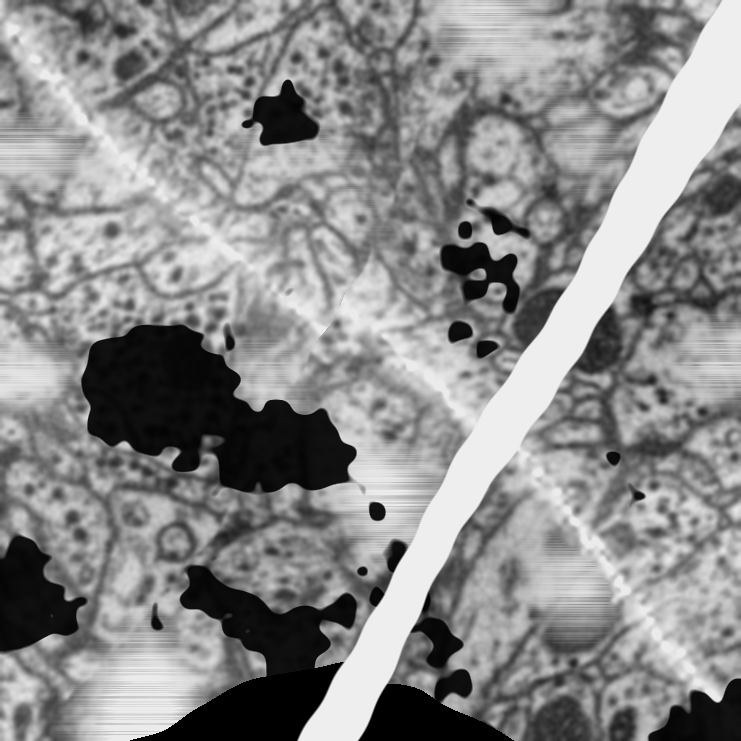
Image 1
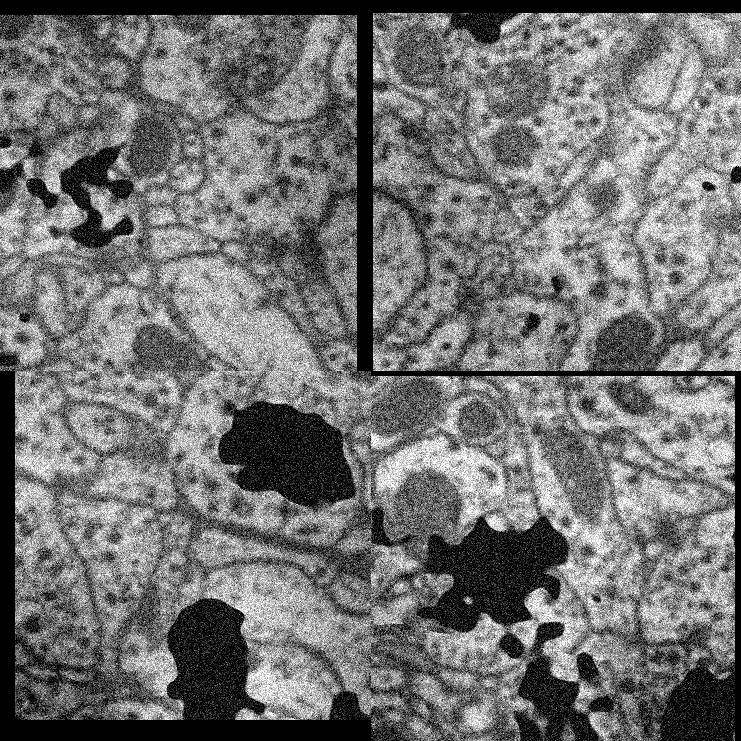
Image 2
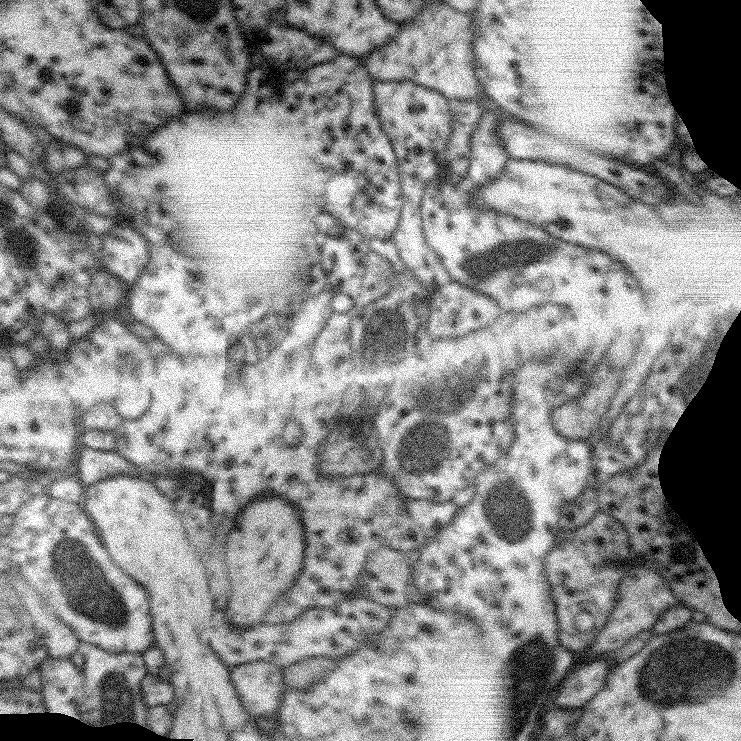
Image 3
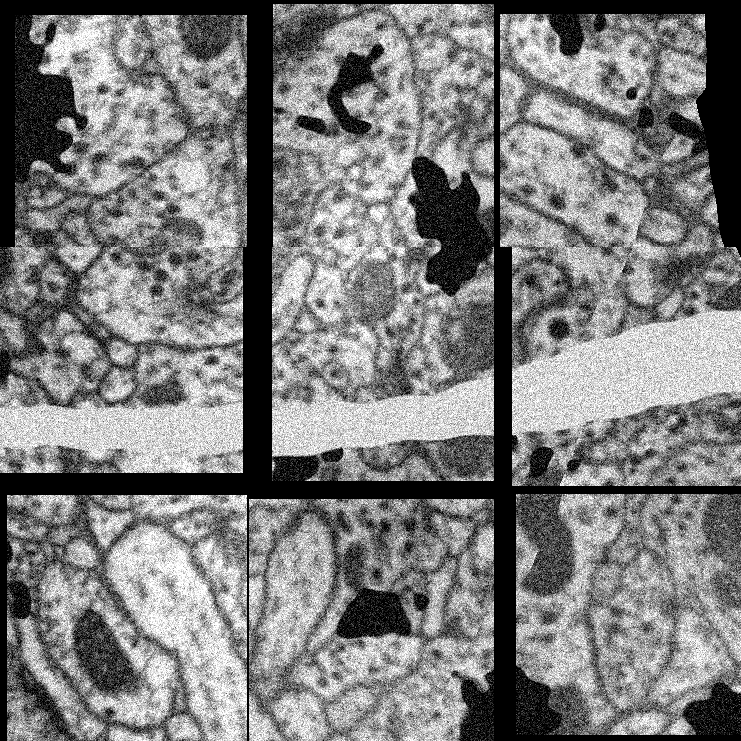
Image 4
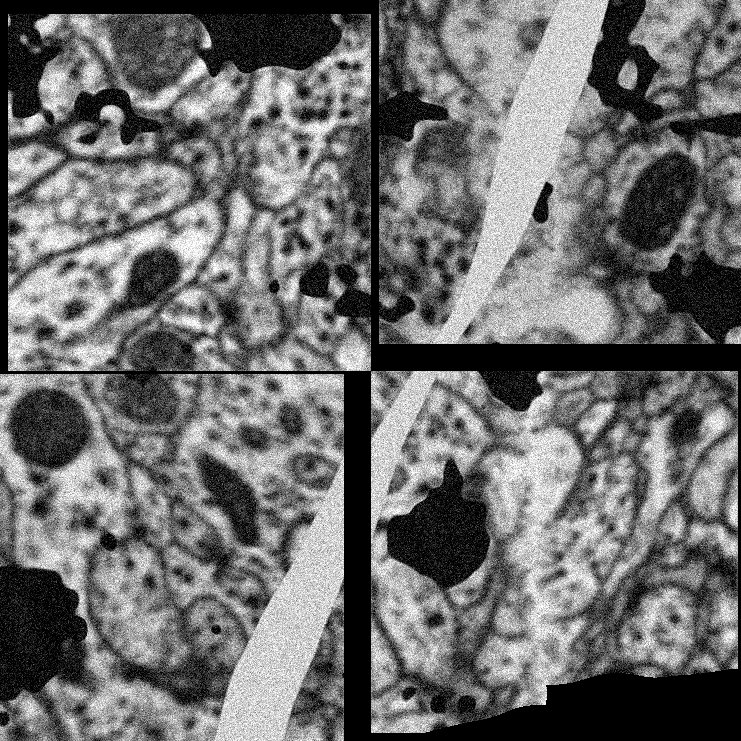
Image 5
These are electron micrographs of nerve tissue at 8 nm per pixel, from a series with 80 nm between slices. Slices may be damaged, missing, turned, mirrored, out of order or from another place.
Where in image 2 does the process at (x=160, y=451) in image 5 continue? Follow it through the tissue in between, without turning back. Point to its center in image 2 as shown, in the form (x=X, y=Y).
(x=528, y=210)

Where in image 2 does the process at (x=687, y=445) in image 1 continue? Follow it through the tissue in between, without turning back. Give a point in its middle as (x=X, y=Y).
(x=48, y=303)

